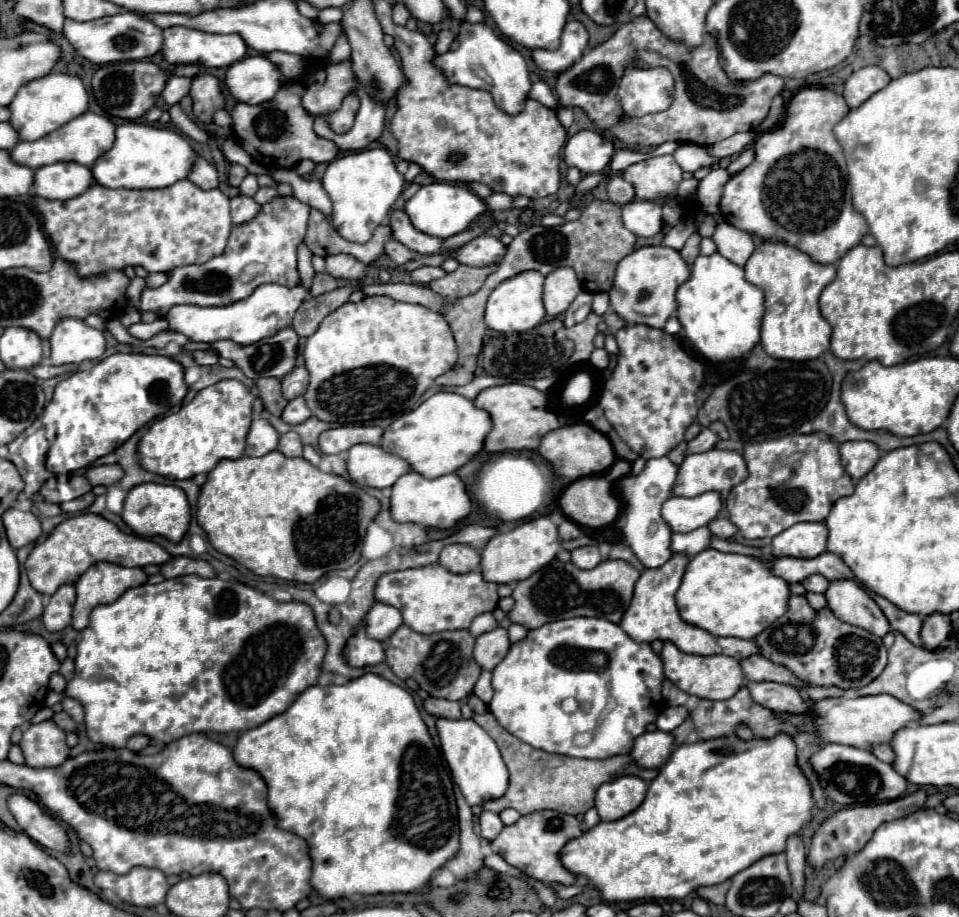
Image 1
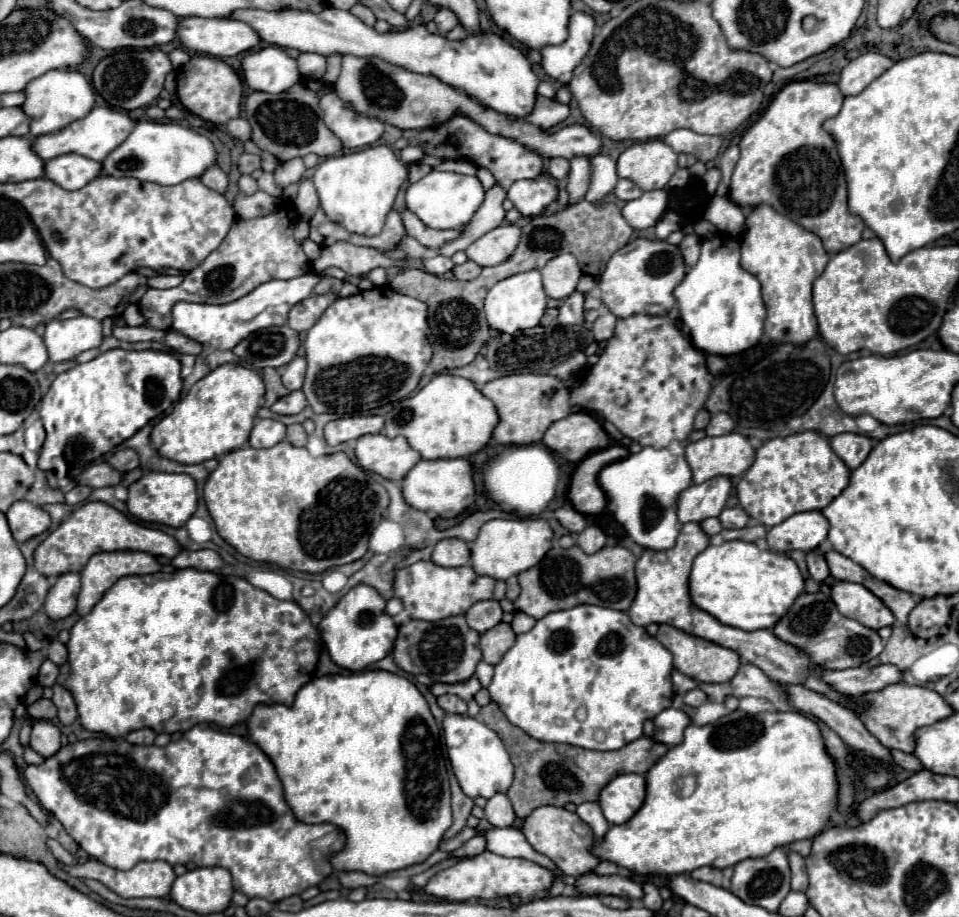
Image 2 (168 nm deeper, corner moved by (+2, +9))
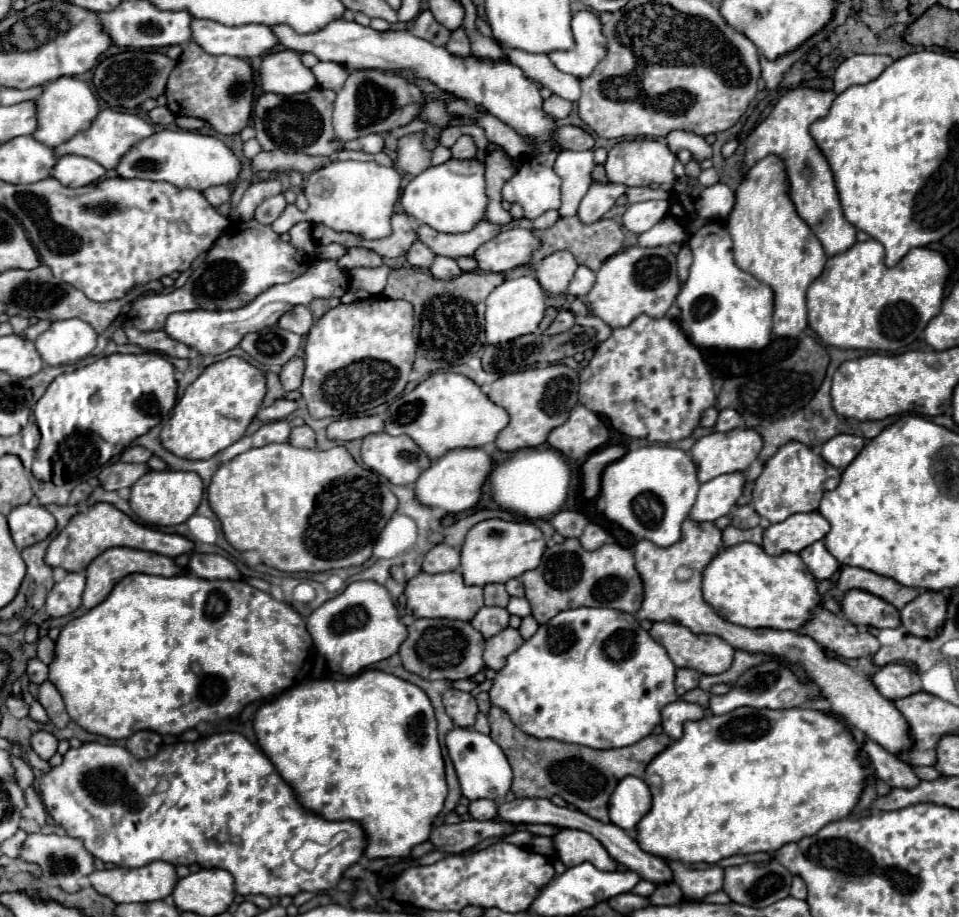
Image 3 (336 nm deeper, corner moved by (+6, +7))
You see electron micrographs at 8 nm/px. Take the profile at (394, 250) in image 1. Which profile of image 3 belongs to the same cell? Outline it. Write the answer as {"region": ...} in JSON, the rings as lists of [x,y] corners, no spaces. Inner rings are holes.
{"region":[[[421,241],[413,243],[413,247],[411,247],[409,253],[407,253],[407,261],[409,261],[413,267],[419,267],[419,269],[429,269],[435,257],[437,257],[437,255],[435,255],[425,243],[421,243]]]}

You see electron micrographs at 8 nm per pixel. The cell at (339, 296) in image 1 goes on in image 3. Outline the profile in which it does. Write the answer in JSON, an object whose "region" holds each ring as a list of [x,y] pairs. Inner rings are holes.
{"region":[[[293,307],[289,313],[281,315],[279,323],[277,323],[281,329],[287,329],[287,331],[293,331],[297,335],[305,335],[311,325],[313,325],[313,317],[311,317],[311,311],[307,307]]]}

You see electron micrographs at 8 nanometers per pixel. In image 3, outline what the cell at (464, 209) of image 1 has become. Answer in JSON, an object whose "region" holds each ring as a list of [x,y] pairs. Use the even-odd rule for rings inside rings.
{"region":[[[449,159],[441,165],[433,165],[417,175],[403,191],[401,205],[407,215],[421,221],[441,233],[465,233],[485,219],[487,211],[485,195],[485,165],[477,159]]]}

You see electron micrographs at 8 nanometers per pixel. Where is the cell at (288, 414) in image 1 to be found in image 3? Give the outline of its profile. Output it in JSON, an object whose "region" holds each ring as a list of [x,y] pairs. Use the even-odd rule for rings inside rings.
{"region":[[[279,399],[277,403],[273,403],[271,407],[263,407],[257,413],[257,419],[261,419],[263,423],[267,421],[279,421],[279,419],[287,419],[289,415],[293,415],[297,409],[297,401],[289,401],[289,399]]]}

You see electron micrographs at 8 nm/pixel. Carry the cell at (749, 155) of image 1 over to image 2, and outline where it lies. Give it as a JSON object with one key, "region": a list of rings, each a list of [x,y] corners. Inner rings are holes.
{"region":[[[737,145],[729,146],[723,153],[719,166],[722,172],[722,179],[717,188],[716,195],[723,196],[728,194],[731,175],[739,157],[740,149]]]}

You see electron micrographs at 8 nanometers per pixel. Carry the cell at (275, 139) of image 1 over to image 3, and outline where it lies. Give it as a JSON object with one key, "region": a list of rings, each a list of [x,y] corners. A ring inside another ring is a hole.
{"region":[[[315,87],[313,91],[283,97],[275,93],[265,93],[259,97],[253,109],[253,127],[257,131],[257,141],[265,151],[285,151],[285,153],[307,153],[307,155],[331,155],[341,149],[333,135],[331,115],[337,93],[329,89]]]}

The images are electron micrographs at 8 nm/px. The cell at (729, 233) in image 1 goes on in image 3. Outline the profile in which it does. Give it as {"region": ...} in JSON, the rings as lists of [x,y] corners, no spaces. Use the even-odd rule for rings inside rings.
{"region":[[[715,183],[701,191],[701,197],[695,203],[695,211],[703,219],[725,221],[729,217],[729,211],[733,209],[733,199],[735,199],[735,195],[729,189],[729,185]]]}

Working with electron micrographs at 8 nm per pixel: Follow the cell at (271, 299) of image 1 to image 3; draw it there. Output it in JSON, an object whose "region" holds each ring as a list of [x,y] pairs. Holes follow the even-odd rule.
{"region":[[[317,259],[315,263],[309,265],[309,269],[297,277],[291,283],[285,285],[277,285],[271,287],[269,291],[261,293],[253,303],[247,303],[245,307],[233,309],[233,311],[181,311],[181,313],[173,313],[169,315],[167,323],[165,323],[165,333],[175,339],[181,341],[189,347],[193,347],[195,351],[199,351],[201,355],[221,355],[229,349],[233,349],[237,343],[241,343],[241,339],[251,333],[251,331],[261,331],[265,327],[271,327],[277,323],[277,319],[291,311],[295,305],[309,305],[313,299],[323,297],[341,297],[345,291],[349,289],[349,275],[337,265],[337,261],[331,259]]]}

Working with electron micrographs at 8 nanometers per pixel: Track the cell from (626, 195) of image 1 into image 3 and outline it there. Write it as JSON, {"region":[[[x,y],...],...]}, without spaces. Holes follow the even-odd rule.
{"region":[[[629,187],[627,189],[629,203],[649,201],[649,199],[671,199],[671,193],[663,187]]]}

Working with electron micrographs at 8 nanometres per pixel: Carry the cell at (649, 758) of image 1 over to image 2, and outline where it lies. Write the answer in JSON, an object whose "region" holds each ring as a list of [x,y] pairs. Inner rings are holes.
{"region":[[[669,707],[669,709],[661,711],[661,713],[653,719],[655,731],[653,731],[651,739],[657,741],[657,743],[663,743],[663,745],[667,745],[667,747],[679,745],[679,743],[681,743],[681,737],[683,737],[683,729],[685,729],[689,723],[691,723],[691,719],[689,719],[681,709]]]}

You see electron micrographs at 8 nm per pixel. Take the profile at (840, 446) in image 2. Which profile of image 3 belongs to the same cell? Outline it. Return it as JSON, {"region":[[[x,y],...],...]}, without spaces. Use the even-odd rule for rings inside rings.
{"region":[[[835,435],[833,439],[825,441],[821,447],[821,457],[833,465],[835,469],[843,471],[855,457],[857,453],[865,447],[865,439],[857,435]]]}

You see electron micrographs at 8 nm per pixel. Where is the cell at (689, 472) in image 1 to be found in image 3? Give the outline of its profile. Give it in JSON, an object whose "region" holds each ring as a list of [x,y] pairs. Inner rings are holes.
{"region":[[[733,429],[729,433],[719,433],[713,431],[711,435],[701,437],[693,449],[691,449],[691,457],[697,465],[697,477],[701,483],[723,475],[723,473],[735,473],[735,471],[745,471],[759,455],[759,451],[763,449],[763,437],[753,431],[753,429]]]}

